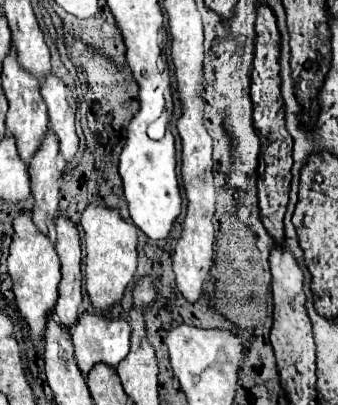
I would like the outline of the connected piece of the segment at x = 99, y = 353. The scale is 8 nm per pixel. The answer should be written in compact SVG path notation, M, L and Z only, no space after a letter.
M81 314L79 322L71 330L71 340L75 344L75 360L81 374L87 378L89 370L93 370L93 366L97 364L107 364L115 368L129 354L129 336L131 336L131 326L123 318L109 320L105 316Z

